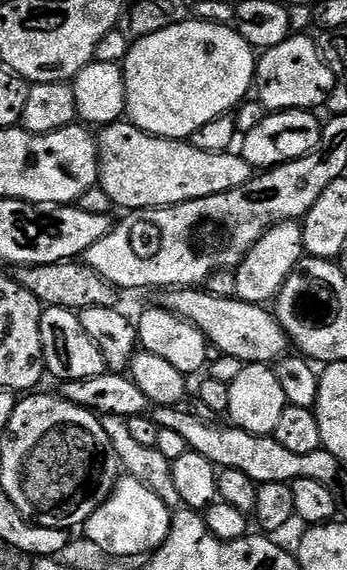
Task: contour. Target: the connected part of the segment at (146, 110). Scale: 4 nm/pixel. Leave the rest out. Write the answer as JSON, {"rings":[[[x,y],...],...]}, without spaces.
{"rings":[[[187,19],[177,25],[166,27],[162,31],[156,32],[154,35],[146,35],[146,39],[138,39],[129,44],[128,53],[122,62],[126,89],[126,103],[128,104],[126,110],[127,120],[131,122],[131,124],[138,126],[143,133],[150,134],[151,137],[164,137],[168,141],[191,139],[199,129],[206,127],[206,123],[210,123],[214,119],[231,114],[233,110],[235,110],[237,106],[253,92],[254,82],[256,80],[257,60],[258,57],[254,52],[252,45],[246,43],[246,39],[242,39],[242,35],[238,35],[238,31],[231,24],[216,25],[214,22]]]}

